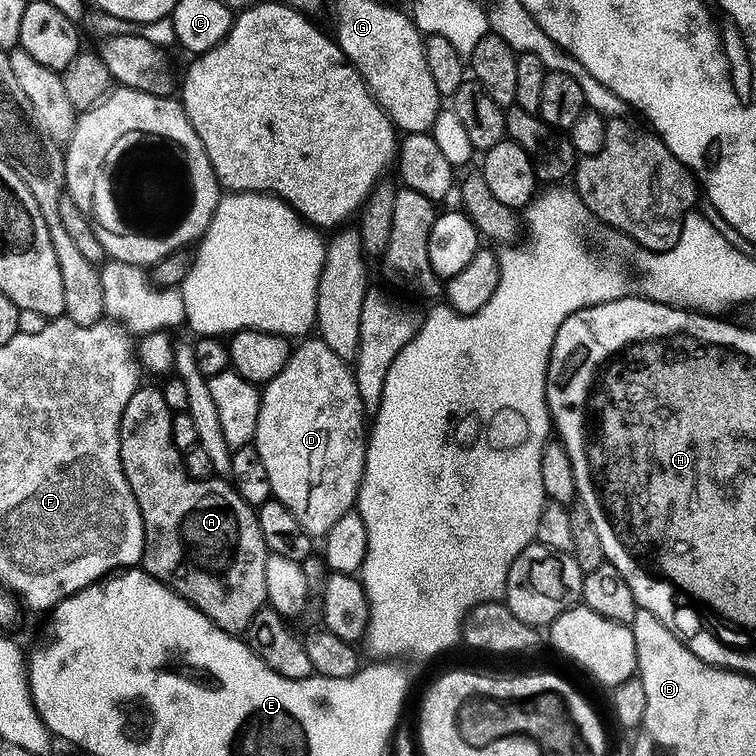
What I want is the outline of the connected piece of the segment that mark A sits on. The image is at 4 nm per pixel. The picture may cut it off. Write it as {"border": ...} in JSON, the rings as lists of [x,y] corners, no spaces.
{"border":[[[141,383],[140,387],[130,394],[130,402],[122,410],[120,419],[120,457],[122,458],[122,470],[126,474],[126,482],[130,482],[130,490],[140,507],[142,522],[144,523],[144,558],[142,561],[143,571],[156,580],[161,580],[165,586],[179,594],[186,602],[190,602],[200,613],[210,621],[216,624],[223,632],[233,634],[247,633],[250,626],[250,618],[258,614],[258,610],[265,607],[267,601],[266,590],[266,558],[269,554],[266,542],[262,538],[262,530],[258,526],[256,517],[256,508],[244,501],[231,483],[224,478],[209,478],[207,480],[195,480],[186,474],[184,469],[184,458],[182,453],[174,446],[174,438],[170,438],[170,422],[172,421],[173,412],[170,406],[166,406],[166,401],[162,398],[162,390],[155,383]]]}

